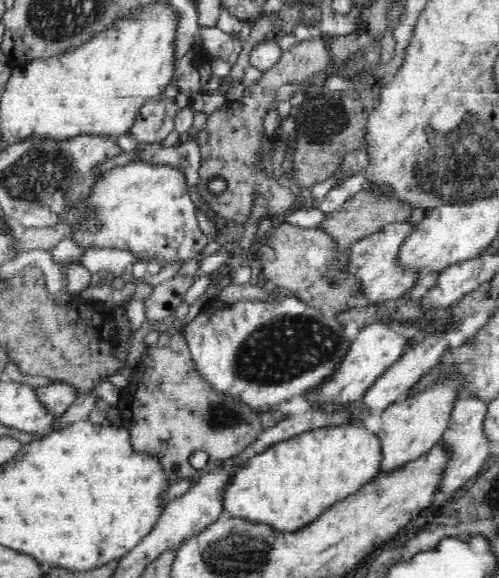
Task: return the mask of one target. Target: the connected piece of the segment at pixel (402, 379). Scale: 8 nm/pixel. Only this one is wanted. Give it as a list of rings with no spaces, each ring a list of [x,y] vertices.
[[[445,328],[443,331],[435,330],[434,333],[427,334],[425,339],[419,341],[419,343],[410,346],[402,355],[402,358],[393,363],[367,390],[367,395],[362,401],[369,408],[369,414],[362,419],[362,423],[369,433],[378,433],[382,423],[381,415],[386,407],[407,396],[413,390],[413,387],[423,380],[423,377],[429,375],[433,369],[437,369],[441,365],[445,351],[450,349],[447,332]]]

